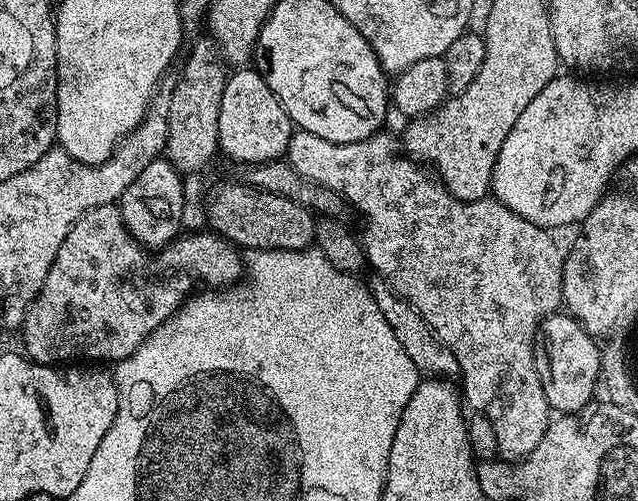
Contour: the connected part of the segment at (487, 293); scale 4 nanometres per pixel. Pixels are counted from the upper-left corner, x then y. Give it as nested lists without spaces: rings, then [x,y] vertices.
[[[295,130],[294,136],[290,139],[290,149],[288,152],[288,162],[294,167],[296,173],[300,173],[304,178],[320,186],[334,190],[342,195],[347,204],[355,203],[358,211],[362,214],[362,231],[360,238],[362,248],[366,251],[366,262],[371,268],[375,267],[377,274],[390,284],[390,288],[397,295],[402,296],[406,302],[411,303],[415,311],[424,317],[424,321],[434,330],[434,336],[442,342],[448,349],[452,349],[452,357],[456,357],[458,362],[458,375],[460,391],[464,396],[464,403],[471,412],[486,415],[491,422],[492,429],[496,433],[497,454],[506,461],[517,461],[525,457],[544,437],[544,433],[549,429],[552,422],[552,409],[544,397],[542,388],[542,377],[540,374],[540,363],[534,360],[536,355],[536,340],[540,335],[542,320],[548,315],[555,314],[563,306],[562,302],[562,260],[564,258],[563,248],[558,248],[554,244],[554,239],[549,230],[545,227],[538,227],[532,221],[512,213],[503,204],[493,197],[477,199],[476,201],[460,201],[455,195],[451,195],[441,182],[423,164],[401,154],[394,155],[400,151],[400,143],[387,133],[379,133],[361,139],[355,143],[333,143],[324,141],[324,137],[316,137],[316,133]]]

